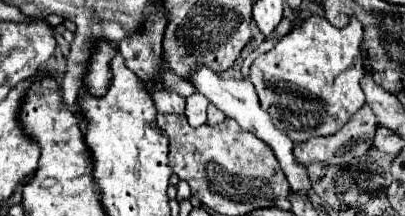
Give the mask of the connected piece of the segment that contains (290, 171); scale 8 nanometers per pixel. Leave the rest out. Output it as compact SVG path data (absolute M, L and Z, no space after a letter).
M206 67L196 69L196 71L192 73L190 81L196 85L196 91L198 91L198 93L202 93L202 95L208 97L210 103L214 103L214 105L216 105L220 111L224 111L228 117L236 119L242 129L254 133L258 139L262 139L262 141L274 151L274 155L276 155L276 159L278 159L278 163L280 163L280 169L282 169L282 173L286 175L286 179L288 179L288 183L290 183L290 189L292 189L294 193L298 193L298 195L302 195L302 197L308 197L308 195L310 195L310 189L312 189L312 187L310 187L310 179L308 179L308 173L306 173L304 165L300 165L300 163L296 161L294 153L292 153L292 147L294 147L292 139L288 139L288 135L280 133L278 127L272 123L270 115L260 107L258 95L256 95L254 85L252 85L250 81L244 81L244 79L220 79L216 73L212 73L212 71L206 69Z

